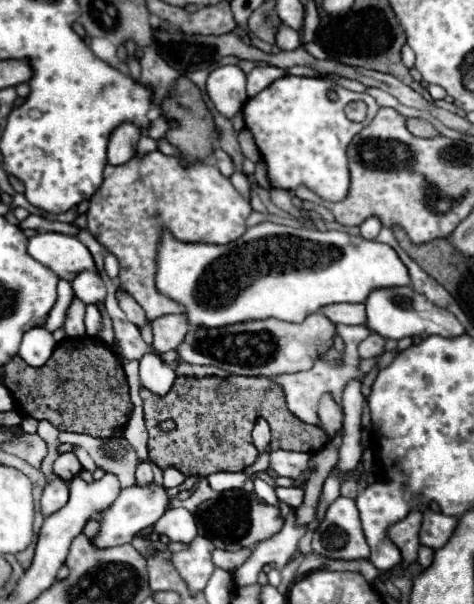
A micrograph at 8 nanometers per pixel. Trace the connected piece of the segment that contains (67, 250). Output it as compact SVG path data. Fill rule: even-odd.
M52 231L38 233L30 239L28 253L66 281L74 281L82 271L98 271L90 251L70 235Z

